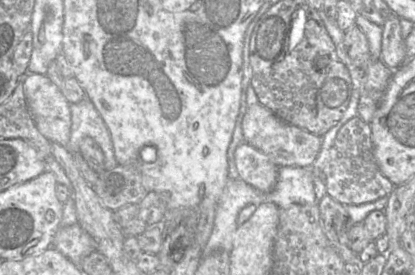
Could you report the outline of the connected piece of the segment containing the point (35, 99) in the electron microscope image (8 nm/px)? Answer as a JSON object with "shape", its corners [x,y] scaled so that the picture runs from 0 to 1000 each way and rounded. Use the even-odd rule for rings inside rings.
{"shape":[[[67,262],[51,291],[92,476],[123,520],[161,531],[171,498],[171,404],[147,327],[111,269]]]}

